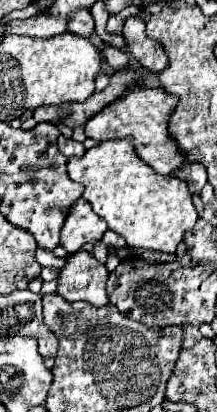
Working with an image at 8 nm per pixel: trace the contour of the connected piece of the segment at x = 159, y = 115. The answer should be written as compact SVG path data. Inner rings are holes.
M133 88L131 92L127 92L127 96L123 96L123 100L117 100L115 104L103 108L103 112L95 114L85 124L85 134L87 138L93 138L97 142L129 136L137 156L143 158L143 162L147 162L159 174L171 174L187 164L187 158L183 156L183 152L179 152L179 146L167 126L175 108L177 96L171 96L163 88Z

